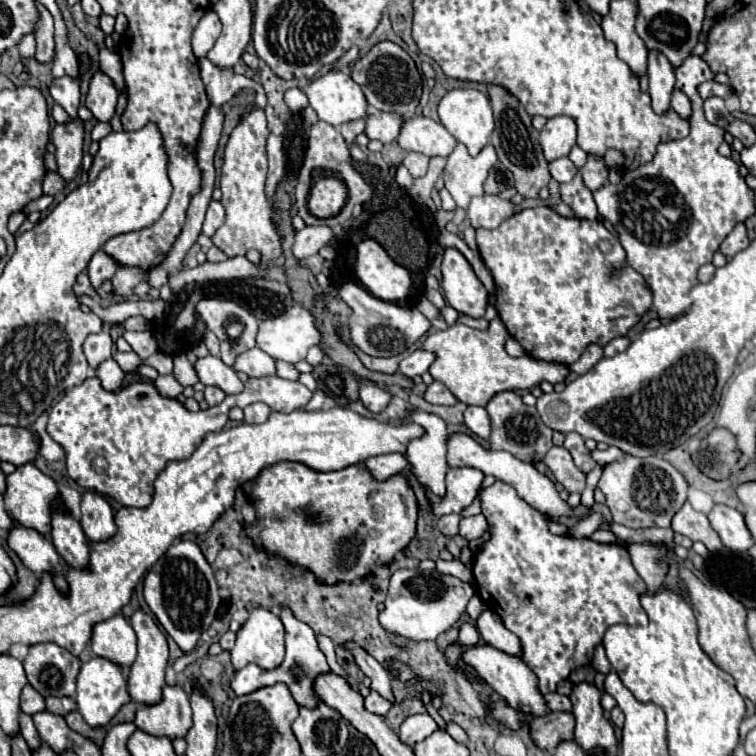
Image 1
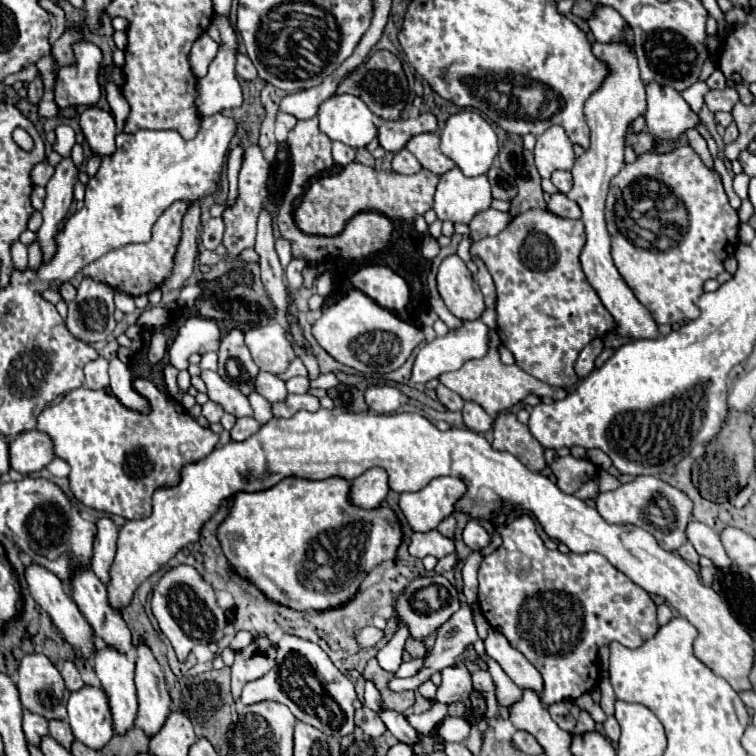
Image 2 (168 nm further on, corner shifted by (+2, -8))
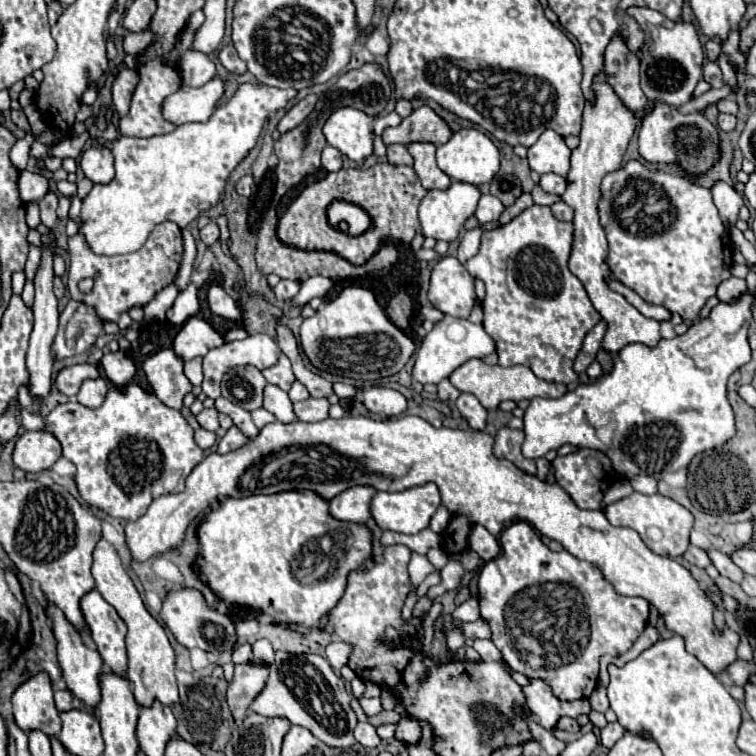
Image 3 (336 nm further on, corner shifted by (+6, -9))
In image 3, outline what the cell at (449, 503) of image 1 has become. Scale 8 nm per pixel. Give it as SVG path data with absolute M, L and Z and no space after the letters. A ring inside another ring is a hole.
M430 482L402 492L376 492L370 500L370 514L382 530L418 534L428 528L436 506L440 506L440 492Z

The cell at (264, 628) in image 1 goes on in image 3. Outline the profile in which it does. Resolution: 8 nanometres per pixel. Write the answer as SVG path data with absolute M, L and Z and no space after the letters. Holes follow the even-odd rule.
M238 664L234 680L228 686L228 706L234 720L244 720L250 704L262 692L268 680L268 668L264 664Z

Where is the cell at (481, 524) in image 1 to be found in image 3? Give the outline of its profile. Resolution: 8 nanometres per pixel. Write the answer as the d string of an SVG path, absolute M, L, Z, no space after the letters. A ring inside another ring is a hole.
M476 524L470 534L470 550L474 550L484 562L488 562L500 554L500 544L498 538L494 538L484 526Z

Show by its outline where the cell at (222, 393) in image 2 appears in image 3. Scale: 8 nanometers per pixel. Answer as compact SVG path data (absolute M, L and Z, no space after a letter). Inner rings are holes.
M218 398L218 400L216 400L216 410L228 414L228 416L232 418L234 426L236 426L236 428L238 428L238 430L248 438L248 440L252 440L252 438L258 436L260 430L258 430L256 424L252 422L252 416L250 416L248 410L240 408L240 406L232 404L232 402L228 402L226 398Z

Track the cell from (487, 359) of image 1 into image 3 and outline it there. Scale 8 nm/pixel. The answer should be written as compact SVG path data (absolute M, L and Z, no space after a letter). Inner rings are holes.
M472 358L468 362L464 362L462 366L458 366L452 374L450 374L450 382L460 390L460 392L470 392L474 394L482 406L486 410L496 410L498 404L502 400L532 400L534 396L542 396L542 398L560 398L568 388L564 384L556 384L556 382L546 382L542 378L536 378L536 374L528 368L528 366L510 366L510 368L502 368L502 366L488 366L478 358Z

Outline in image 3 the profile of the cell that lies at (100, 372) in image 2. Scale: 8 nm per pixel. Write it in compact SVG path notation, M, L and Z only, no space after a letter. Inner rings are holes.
M102 378L84 380L84 382L82 382L82 388L80 388L78 396L76 396L76 400L78 400L82 406L86 406L86 408L98 408L98 406L104 402L108 390L110 390L110 386L108 386L108 382L102 380Z

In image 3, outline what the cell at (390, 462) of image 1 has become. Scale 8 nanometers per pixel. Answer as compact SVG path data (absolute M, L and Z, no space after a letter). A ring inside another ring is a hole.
M354 486L352 490L344 490L330 502L330 516L342 522L366 524L370 520L368 514L368 498L372 498L376 490L370 486Z

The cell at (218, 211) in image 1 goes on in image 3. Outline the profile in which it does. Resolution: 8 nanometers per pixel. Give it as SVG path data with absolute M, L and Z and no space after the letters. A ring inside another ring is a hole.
M210 222L210 224L206 224L206 226L200 230L200 240L202 240L206 246L212 246L214 242L218 242L218 236L220 236L220 230L218 230L218 224L216 224L216 222Z

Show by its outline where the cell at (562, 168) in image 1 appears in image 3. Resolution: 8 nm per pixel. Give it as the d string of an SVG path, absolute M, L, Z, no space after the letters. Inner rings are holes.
M542 174L538 186L544 192L550 192L550 194L564 194L564 190L566 190L566 178L562 178L558 174Z

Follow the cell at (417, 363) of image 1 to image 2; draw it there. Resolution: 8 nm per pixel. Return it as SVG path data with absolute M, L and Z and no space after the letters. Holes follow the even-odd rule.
M476 319L476 321L464 321L464 325L462 325L460 329L448 331L446 337L436 337L434 341L426 343L426 345L416 353L410 381L412 381L412 383L426 383L426 381L434 379L434 377L438 377L440 373L448 373L448 371L460 369L464 361L484 357L486 351L488 351L488 337L490 337L488 333L490 333L488 325L484 325L480 319Z

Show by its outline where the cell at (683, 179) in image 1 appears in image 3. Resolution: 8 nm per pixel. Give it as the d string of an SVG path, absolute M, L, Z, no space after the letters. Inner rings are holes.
M632 160L620 170L610 172L602 180L602 198L598 202L600 224L608 238L606 264L614 280L626 284L650 304L660 304L684 320L696 320L702 306L716 294L718 284L730 276L732 246L724 232L724 224L712 202L710 190L690 182L684 176L662 170L648 170Z

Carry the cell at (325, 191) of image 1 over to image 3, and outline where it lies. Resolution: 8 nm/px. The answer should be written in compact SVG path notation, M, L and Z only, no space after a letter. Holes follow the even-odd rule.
M384 162L374 164L366 170L342 168L302 190L302 194L290 204L286 214L280 218L278 238L284 244L300 250L334 252L352 264L364 264L384 242L412 242L418 230L418 206L424 194L426 190L420 186L420 180L416 178L416 172L410 166L392 166ZM334 200L352 202L366 210L372 220L372 226L360 236L350 236L332 228L326 218L326 208Z

